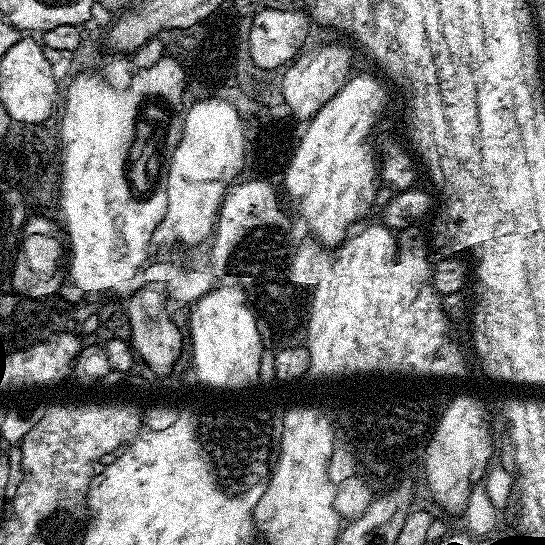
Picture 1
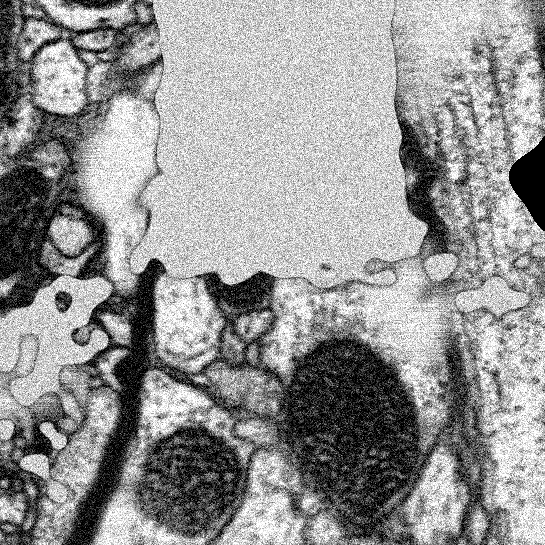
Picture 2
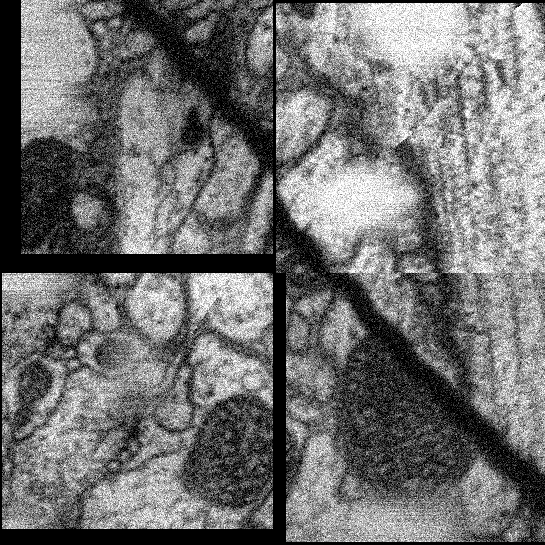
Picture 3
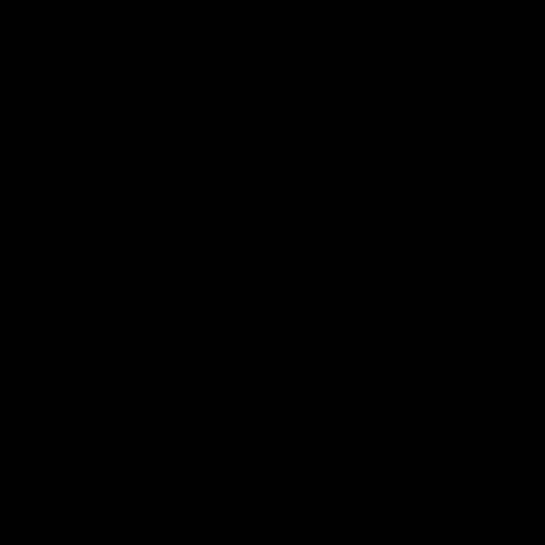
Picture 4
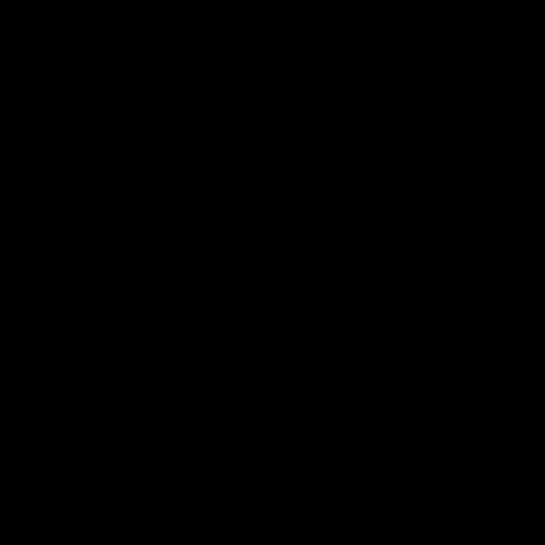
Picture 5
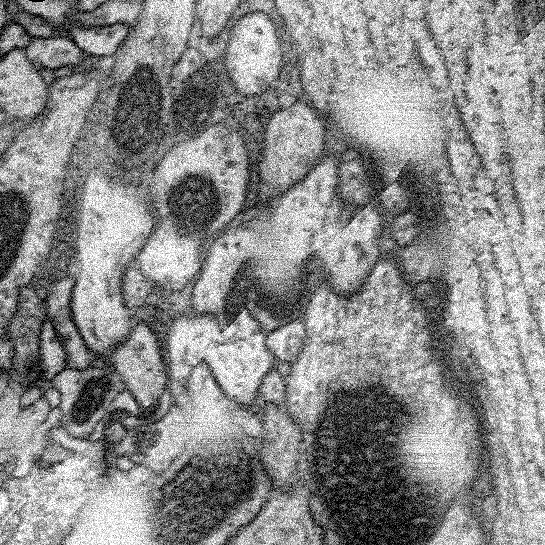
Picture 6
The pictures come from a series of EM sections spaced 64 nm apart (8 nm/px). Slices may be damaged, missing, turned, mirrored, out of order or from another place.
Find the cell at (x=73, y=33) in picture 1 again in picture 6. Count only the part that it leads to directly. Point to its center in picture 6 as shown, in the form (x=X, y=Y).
(x=55, y=53)

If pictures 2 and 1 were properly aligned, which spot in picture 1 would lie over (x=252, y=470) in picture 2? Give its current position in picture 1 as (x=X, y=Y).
(x=285, y=435)

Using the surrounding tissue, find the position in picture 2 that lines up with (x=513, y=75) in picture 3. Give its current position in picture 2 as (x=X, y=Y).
(x=502, y=70)

